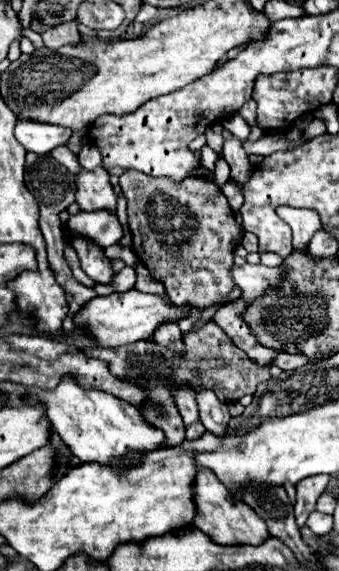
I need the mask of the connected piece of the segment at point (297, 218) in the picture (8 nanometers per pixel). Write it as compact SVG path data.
M281 206L277 210L277 214L291 226L291 230L293 230L293 248L299 250L299 252L307 246L307 242L313 238L313 234L317 230L321 230L321 220L319 220L317 212L313 212L309 208Z

